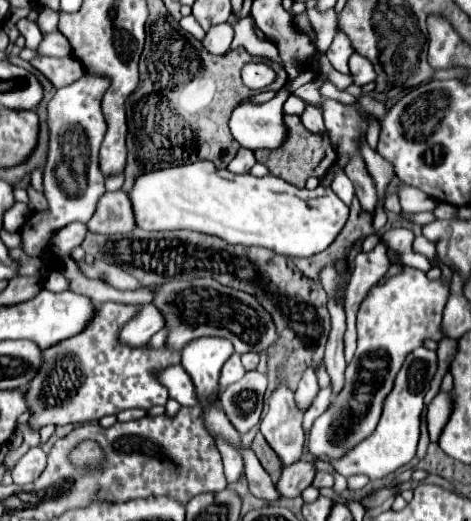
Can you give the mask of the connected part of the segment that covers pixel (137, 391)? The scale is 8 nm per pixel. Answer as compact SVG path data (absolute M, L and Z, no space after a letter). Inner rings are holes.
M103 303L97 307L97 315L91 325L59 345L45 351L43 365L37 377L29 383L27 405L31 409L29 423L41 429L47 423L89 423L99 421L105 415L117 415L125 409L151 409L153 405L165 405L169 399L167 389L155 379L155 371L161 367L161 359L179 359L181 353L169 349L129 347L117 341L117 333L125 321L135 315L137 307Z

